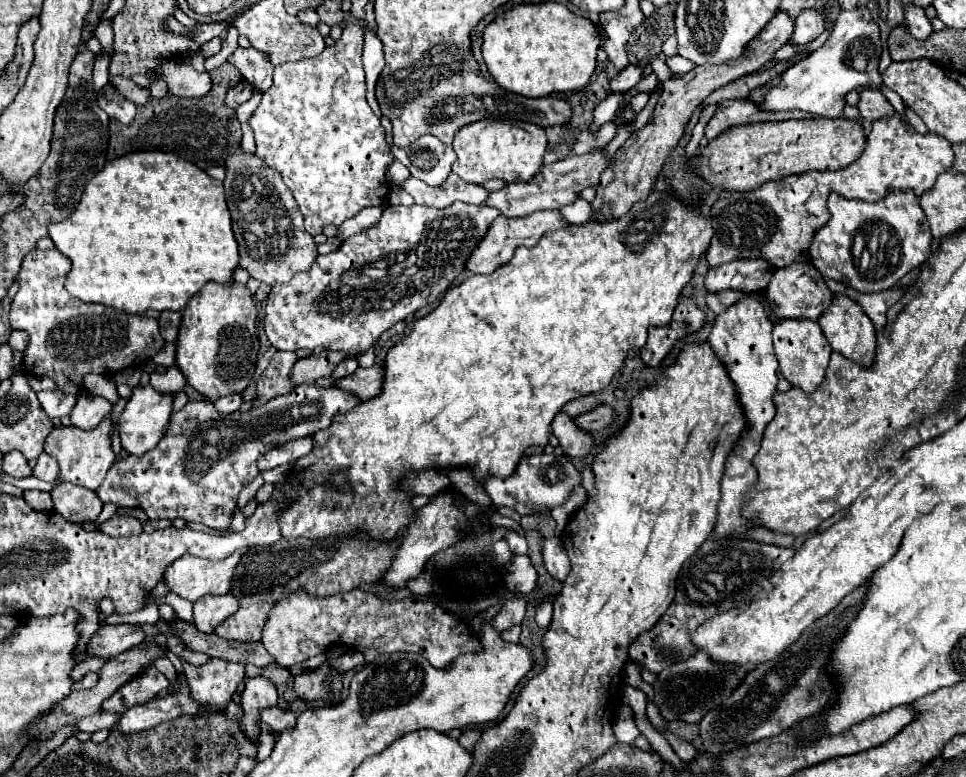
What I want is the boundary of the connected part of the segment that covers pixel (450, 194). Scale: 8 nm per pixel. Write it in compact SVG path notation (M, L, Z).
M449 174L449 178L441 186L435 186L435 188L411 176L401 184L401 188L407 194L411 194L417 204L433 206L433 208L447 208L457 200L467 202L467 204L483 204L489 194L485 188L461 180L457 174Z

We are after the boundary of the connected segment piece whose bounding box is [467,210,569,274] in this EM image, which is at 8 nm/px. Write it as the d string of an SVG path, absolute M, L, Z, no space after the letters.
M539 210L535 214L529 214L525 218L495 218L495 222L491 224L491 228L487 230L485 238L479 242L479 246L473 250L473 254L467 260L467 270L471 270L473 274L491 274L495 272L499 266L507 264L515 252L517 246L535 246L543 234L553 232L553 230L561 230L565 228L569 222L561 216L559 210Z

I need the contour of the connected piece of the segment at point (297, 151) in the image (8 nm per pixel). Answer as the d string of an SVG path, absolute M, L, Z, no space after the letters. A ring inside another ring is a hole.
M349 22L343 26L343 36L335 42L335 46L325 48L317 58L313 58L309 62L287 62L283 66L277 66L275 74L273 74L273 86L263 94L259 108L251 116L251 128L255 132L255 144L257 144L255 154L283 176L283 182L289 186L289 190L293 192L293 196L299 204L299 210L305 218L305 228L311 232L311 236L317 236L325 224L339 226L343 220L355 216L359 210L363 210L367 206L381 206L389 192L385 174L387 174L389 164L393 162L393 156L389 154L389 144L385 142L385 130L365 100L365 74L363 74L363 64L361 64L361 52L363 52L363 28L355 22Z

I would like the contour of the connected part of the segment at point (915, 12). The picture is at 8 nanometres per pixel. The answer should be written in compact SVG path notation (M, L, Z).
M911 2L905 4L905 22L907 22L909 34L913 34L917 40L923 40L923 38L931 36L931 32L933 32L933 26L931 26L929 18L925 16L925 10L911 6Z

